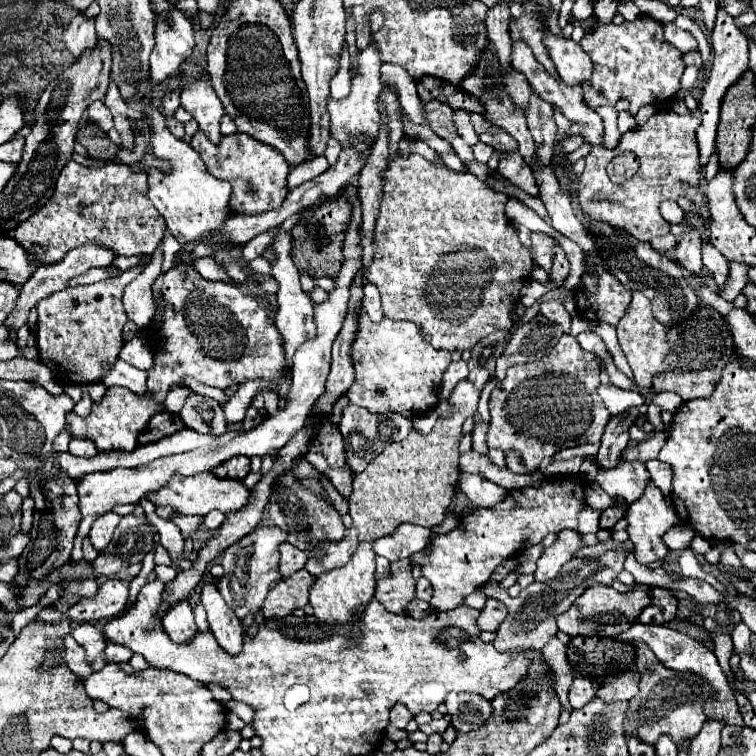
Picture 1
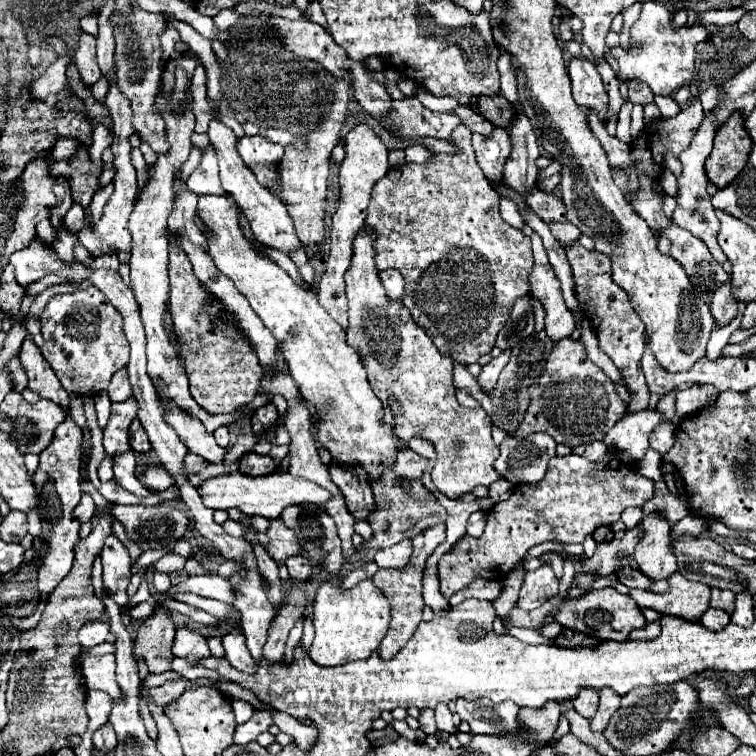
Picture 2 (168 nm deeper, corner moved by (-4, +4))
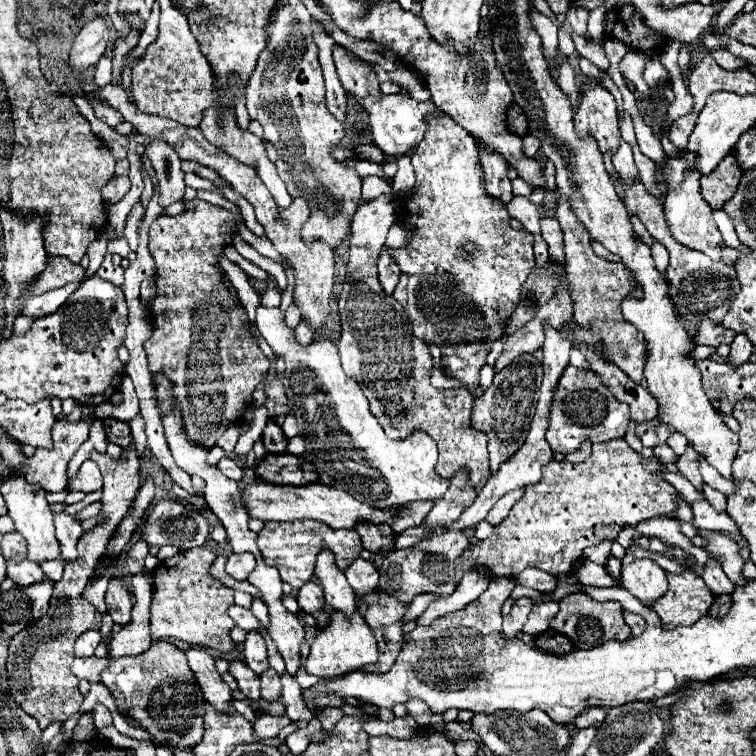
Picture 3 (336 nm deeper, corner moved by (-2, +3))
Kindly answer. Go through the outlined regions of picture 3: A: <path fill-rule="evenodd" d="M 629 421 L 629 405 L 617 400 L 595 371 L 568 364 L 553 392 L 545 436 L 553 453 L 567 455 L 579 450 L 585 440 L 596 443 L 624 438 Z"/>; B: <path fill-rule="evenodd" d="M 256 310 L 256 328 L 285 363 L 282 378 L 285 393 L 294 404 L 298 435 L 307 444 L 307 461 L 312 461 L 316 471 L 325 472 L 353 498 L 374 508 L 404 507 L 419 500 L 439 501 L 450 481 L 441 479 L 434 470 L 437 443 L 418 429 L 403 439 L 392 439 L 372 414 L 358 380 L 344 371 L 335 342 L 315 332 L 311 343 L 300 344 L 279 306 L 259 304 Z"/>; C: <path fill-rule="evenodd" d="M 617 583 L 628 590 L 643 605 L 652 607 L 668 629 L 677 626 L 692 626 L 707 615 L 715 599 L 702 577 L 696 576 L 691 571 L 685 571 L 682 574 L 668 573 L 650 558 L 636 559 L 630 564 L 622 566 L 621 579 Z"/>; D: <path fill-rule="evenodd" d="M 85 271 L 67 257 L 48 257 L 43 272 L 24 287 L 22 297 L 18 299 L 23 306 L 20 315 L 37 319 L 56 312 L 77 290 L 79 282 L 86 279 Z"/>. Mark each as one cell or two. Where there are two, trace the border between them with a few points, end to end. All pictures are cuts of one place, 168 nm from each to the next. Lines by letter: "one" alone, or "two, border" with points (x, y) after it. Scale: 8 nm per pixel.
A: one
B: one
C: two, border (668, 573), (666, 575), (667, 589), (663, 595), (651, 603), (652, 606)
D: two, border (78, 282), (71, 281), (34, 295), (22, 305)

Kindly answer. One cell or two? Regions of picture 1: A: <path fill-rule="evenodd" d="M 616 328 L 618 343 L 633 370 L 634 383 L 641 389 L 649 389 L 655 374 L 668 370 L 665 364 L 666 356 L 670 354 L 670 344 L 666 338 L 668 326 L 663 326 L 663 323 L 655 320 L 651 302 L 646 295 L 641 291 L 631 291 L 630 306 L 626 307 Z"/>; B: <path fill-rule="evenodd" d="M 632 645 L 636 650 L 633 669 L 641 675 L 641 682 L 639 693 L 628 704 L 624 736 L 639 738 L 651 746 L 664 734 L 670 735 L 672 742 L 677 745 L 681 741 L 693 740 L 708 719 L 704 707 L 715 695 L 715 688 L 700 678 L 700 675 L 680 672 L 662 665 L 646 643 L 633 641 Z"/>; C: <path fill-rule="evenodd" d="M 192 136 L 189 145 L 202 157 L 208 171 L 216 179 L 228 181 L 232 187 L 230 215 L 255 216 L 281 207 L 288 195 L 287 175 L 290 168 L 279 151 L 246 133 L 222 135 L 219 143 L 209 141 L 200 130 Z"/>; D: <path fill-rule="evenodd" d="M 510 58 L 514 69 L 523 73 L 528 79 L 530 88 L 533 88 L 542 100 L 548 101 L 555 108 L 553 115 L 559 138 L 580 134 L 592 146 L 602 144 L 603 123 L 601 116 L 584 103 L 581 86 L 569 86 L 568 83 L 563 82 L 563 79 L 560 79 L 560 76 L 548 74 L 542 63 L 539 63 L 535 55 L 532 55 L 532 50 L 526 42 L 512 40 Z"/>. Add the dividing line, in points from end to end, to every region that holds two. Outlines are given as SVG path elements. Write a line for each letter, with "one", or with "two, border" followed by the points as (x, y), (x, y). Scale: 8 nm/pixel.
A: one
B: one
C: one
D: two, border (555, 109), (559, 109), (568, 121), (568, 135)

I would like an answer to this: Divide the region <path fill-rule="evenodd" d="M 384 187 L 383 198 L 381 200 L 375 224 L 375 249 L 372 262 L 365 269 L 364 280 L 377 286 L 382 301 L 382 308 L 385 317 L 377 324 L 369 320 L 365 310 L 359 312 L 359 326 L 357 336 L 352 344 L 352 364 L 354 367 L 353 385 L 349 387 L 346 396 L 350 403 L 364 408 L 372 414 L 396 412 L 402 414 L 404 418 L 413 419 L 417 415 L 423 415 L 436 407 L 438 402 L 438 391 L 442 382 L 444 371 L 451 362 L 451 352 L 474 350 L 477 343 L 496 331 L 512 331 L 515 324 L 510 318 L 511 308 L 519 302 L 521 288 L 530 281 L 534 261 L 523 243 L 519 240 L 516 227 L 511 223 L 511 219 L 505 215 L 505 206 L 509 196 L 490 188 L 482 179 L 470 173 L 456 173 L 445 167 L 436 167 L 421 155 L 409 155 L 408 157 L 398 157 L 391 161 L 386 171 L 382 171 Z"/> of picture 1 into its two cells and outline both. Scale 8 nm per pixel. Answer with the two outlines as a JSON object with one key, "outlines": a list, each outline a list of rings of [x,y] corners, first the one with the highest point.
{"outlines":[[[[409,155],[408,157],[398,157],[391,161],[386,171],[382,171],[384,187],[383,198],[381,200],[375,224],[375,249],[372,262],[365,269],[364,280],[377,286],[382,301],[382,308],[385,317],[394,320],[412,321],[419,328],[422,339],[434,349],[444,349],[450,352],[458,350],[474,350],[477,343],[496,331],[512,331],[515,324],[510,318],[511,308],[519,302],[521,288],[530,281],[534,261],[523,243],[519,240],[516,227],[511,223],[511,219],[505,215],[505,206],[509,196],[490,188],[482,179],[470,173],[456,173],[445,167],[436,167],[421,155]]],[[[365,310],[359,312],[357,336],[352,344],[352,364],[354,367],[353,385],[349,387],[346,396],[350,403],[364,408],[372,414],[396,412],[404,418],[413,419],[436,407],[438,391],[444,371],[451,362],[451,352],[444,349],[434,349],[422,339],[419,328],[412,321],[394,320],[383,317],[377,324],[369,320]]]]}

